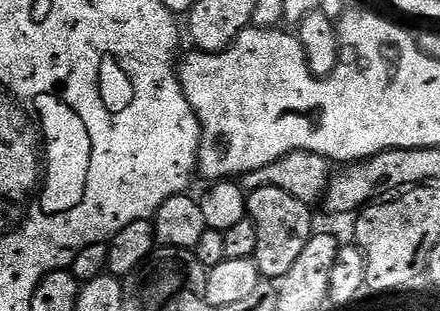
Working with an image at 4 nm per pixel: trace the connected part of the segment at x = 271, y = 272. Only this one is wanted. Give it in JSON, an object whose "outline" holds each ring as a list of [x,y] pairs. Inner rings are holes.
{"outline":[[[256,185],[255,191],[248,193],[247,197],[247,215],[257,224],[257,252],[255,253],[255,263],[259,269],[260,275],[267,280],[278,280],[293,268],[297,256],[301,256],[305,244],[309,244],[313,233],[311,227],[312,207],[306,202],[297,200],[285,188],[276,186]]]}

